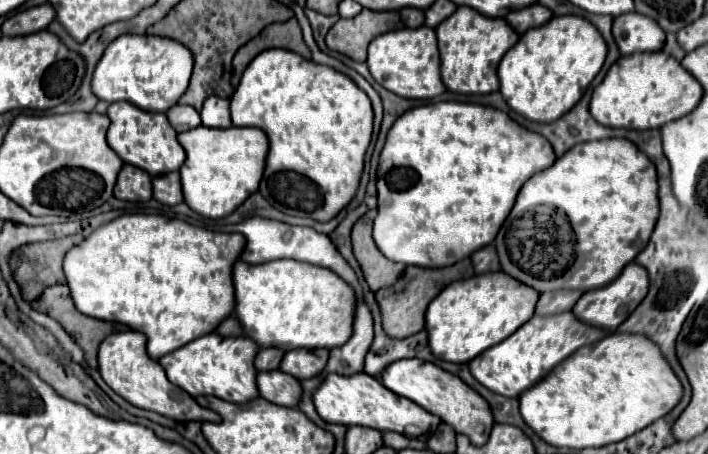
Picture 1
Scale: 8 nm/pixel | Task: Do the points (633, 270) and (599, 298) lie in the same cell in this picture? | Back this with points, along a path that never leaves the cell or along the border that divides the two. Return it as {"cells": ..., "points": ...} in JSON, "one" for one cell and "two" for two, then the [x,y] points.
{"cells":"one","points":[[606,294]]}

